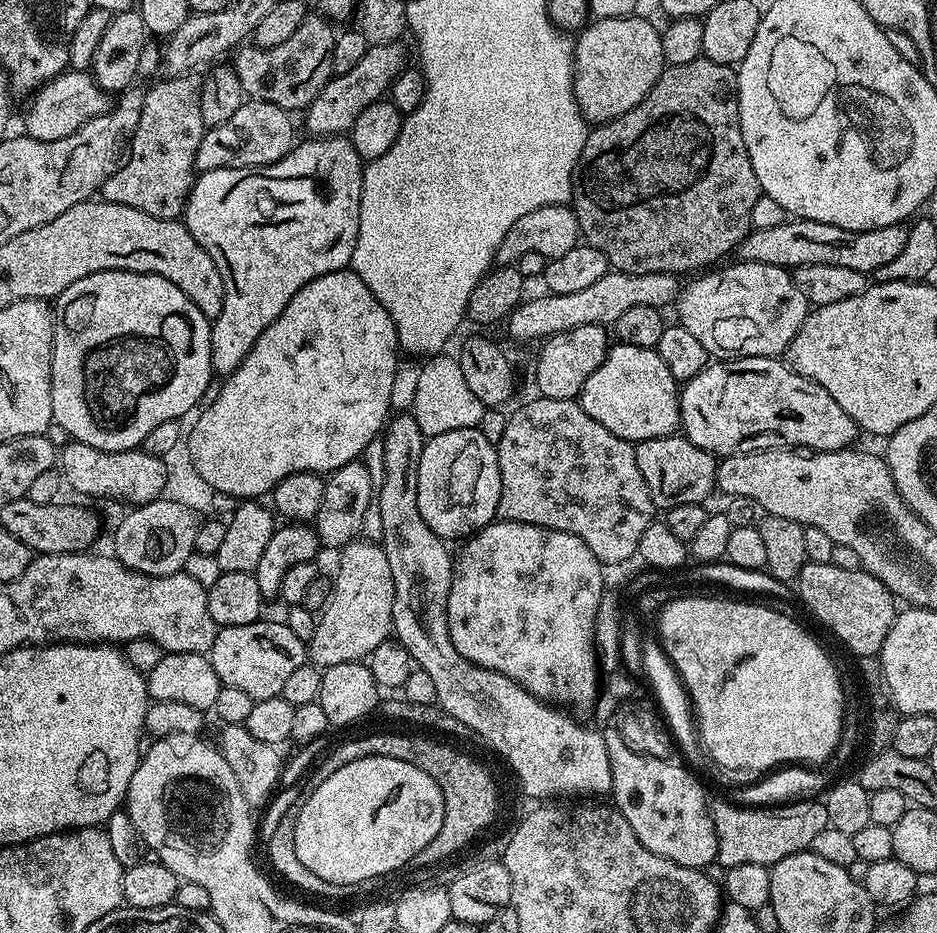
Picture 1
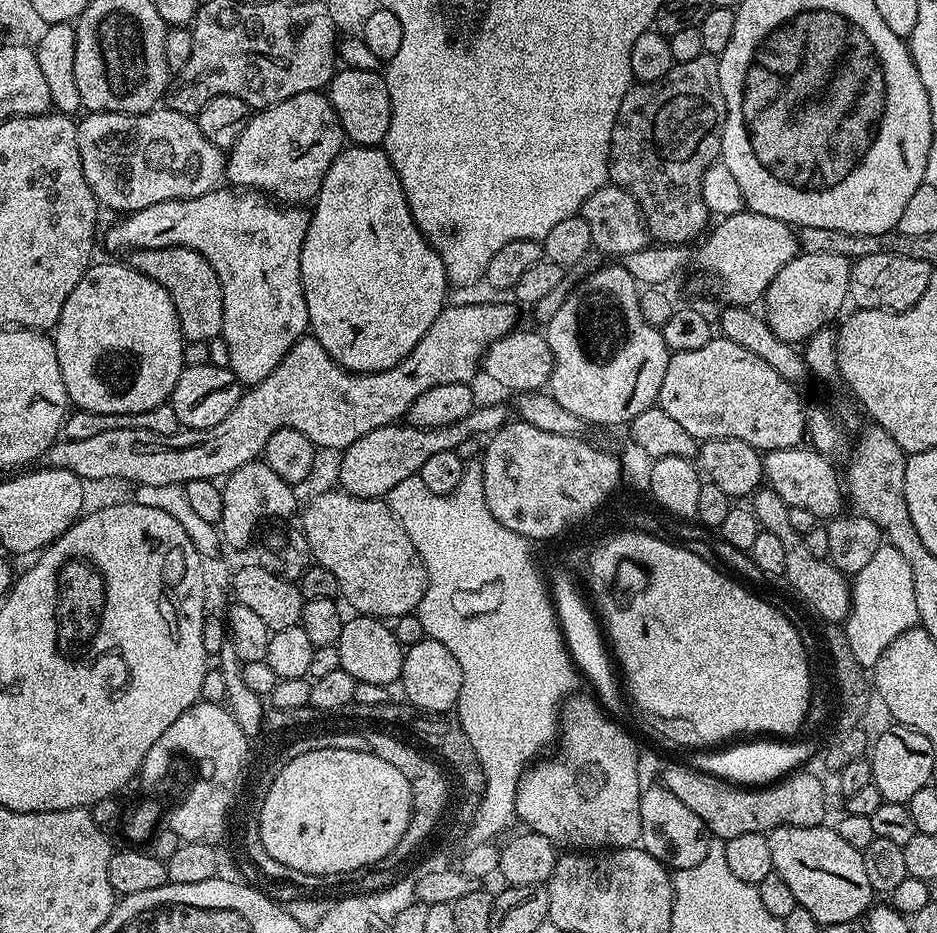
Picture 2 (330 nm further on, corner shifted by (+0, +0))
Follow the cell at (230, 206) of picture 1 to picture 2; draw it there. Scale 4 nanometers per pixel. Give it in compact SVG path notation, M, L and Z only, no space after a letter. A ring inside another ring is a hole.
M213 190L202 194L198 198L190 198L189 200L171 200L170 202L158 202L154 206L146 206L137 212L129 212L120 220L108 233L103 233L102 244L105 244L112 252L127 253L129 250L138 248L149 248L150 250L158 250L166 246L178 246L179 248L189 248L198 254L202 254L202 258L206 258L206 262L210 262L210 266L214 266L214 274L218 274L218 282L222 286L222 330L220 336L224 340L224 348L228 351L227 367L232 369L232 373L239 378L241 385L251 386L262 382L262 378L266 378L266 374L270 374L282 362L282 358L286 358L286 354L291 350L301 336L309 331L308 307L306 306L306 298L304 297L304 287L302 286L302 274L300 273L300 259L302 258L302 242L306 242L306 230L308 229L309 213L300 206L281 206L275 199L269 198L267 195L261 194L259 191L253 190L228 190L232 192L220 192L221 190Z

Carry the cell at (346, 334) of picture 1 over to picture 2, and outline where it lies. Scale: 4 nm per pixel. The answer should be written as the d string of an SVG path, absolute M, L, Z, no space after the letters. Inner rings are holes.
M348 146L344 151L337 154L334 162L330 166L330 170L326 170L326 178L322 178L320 192L317 193L314 203L311 205L310 215L308 217L308 229L306 230L306 242L302 242L302 258L300 259L300 273L302 274L302 286L304 287L304 297L306 298L306 306L308 307L308 322L310 325L311 335L315 336L318 342L322 342L322 346L330 354L330 358L336 364L340 364L348 372L381 372L382 370L390 370L394 366L398 366L398 362L402 362L402 358L406 358L406 354L410 354L410 350L414 350L414 346L418 346L418 342L422 342L422 338L426 334L426 330L430 330L430 326L434 323L434 318L438 318L438 314L446 306L449 299L450 285L448 275L446 274L446 266L442 266L442 258L432 247L428 245L428 240L420 233L420 227L414 222L414 218L410 214L410 206L406 202L406 194L402 190L402 182L398 182L398 174L394 170L394 166L390 162L390 158L384 153L383 147L366 148L363 146Z

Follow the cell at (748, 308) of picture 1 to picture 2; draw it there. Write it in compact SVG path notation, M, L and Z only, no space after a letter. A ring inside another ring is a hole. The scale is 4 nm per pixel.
M800 252L790 262L786 262L762 297L762 315L768 321L770 330L774 330L782 342L793 346L807 342L815 332L832 322L828 320L834 319L836 315L839 317L845 311L844 304L849 303L851 269L850 261L838 254Z

